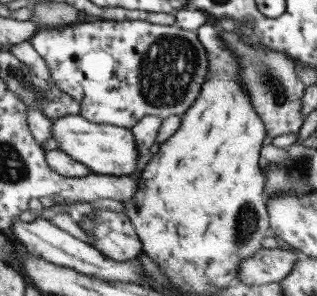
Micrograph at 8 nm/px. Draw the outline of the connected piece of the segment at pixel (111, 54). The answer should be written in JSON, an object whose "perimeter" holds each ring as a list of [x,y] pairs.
{"perimeter":[[[84,19],[73,25],[40,28],[29,40],[47,62],[51,79],[80,106],[80,115],[93,124],[115,125],[133,130],[142,116],[167,117],[184,112],[197,100],[207,72],[208,54],[196,31],[183,30],[176,24],[151,24],[144,20]]]}

